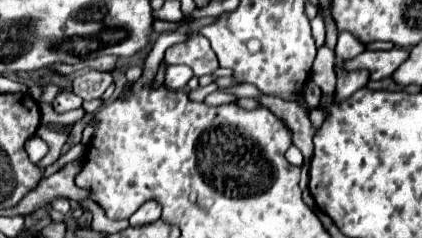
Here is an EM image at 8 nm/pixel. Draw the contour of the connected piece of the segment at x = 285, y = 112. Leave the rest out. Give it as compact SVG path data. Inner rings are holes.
M259 97L263 107L269 107L279 119L285 121L285 125L293 131L293 145L297 145L305 157L305 163L313 157L313 135L317 129L309 121L309 109L303 105L297 105L295 101L285 101L279 97Z

